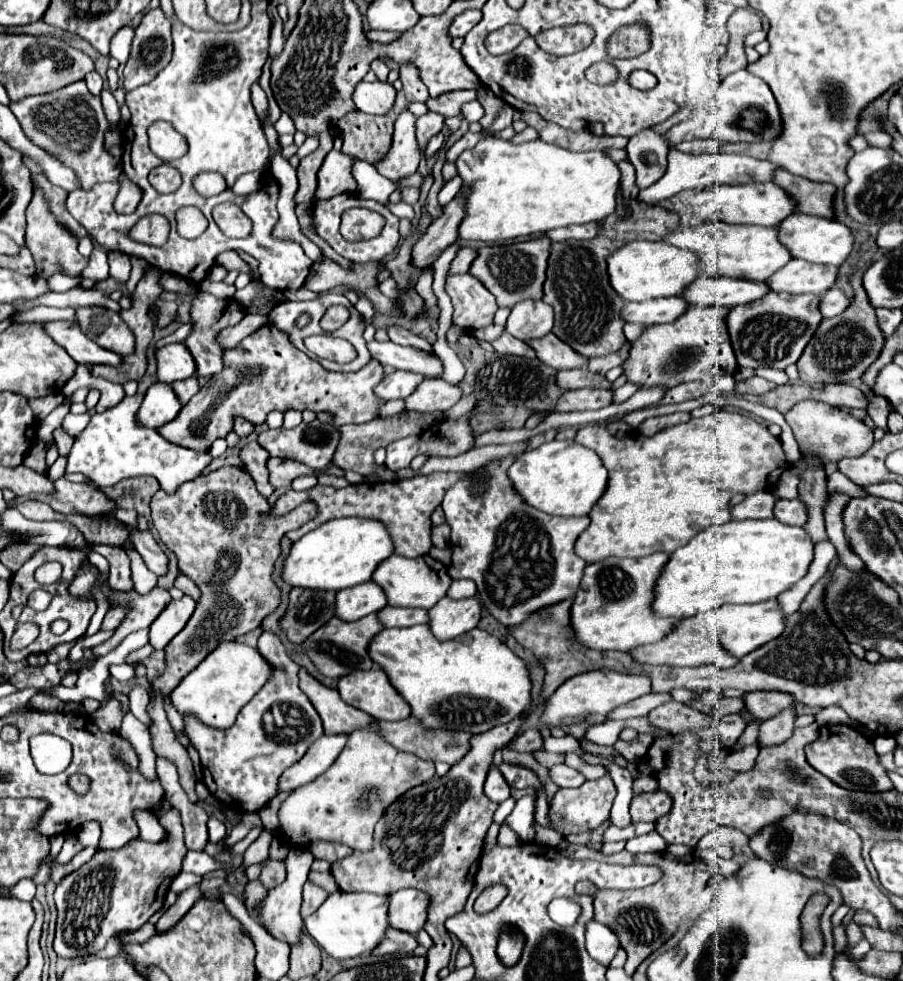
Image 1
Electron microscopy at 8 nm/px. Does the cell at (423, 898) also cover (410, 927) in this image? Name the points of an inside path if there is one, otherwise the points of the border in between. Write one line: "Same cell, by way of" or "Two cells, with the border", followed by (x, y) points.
Same cell, by way of (408, 911)

